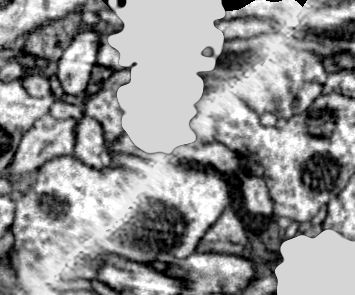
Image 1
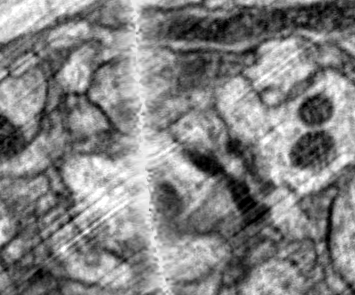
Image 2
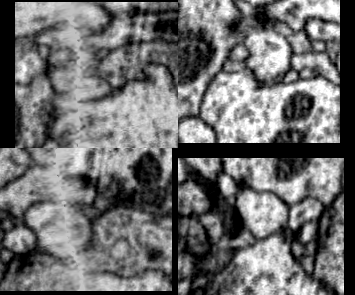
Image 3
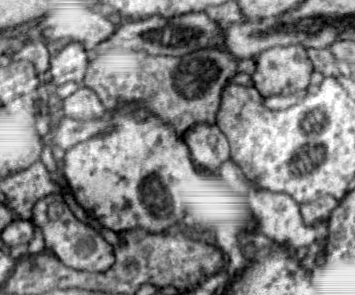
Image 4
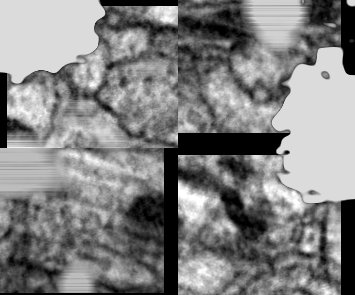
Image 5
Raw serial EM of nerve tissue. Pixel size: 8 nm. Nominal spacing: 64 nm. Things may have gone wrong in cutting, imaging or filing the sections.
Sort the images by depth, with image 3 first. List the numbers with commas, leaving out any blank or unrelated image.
3, 4, 2, 5, 1

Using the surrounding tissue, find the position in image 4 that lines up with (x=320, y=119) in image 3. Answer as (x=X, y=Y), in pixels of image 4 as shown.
(x=337, y=134)

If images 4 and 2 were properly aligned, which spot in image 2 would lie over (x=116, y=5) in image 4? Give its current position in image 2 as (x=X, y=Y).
(x=120, y=16)

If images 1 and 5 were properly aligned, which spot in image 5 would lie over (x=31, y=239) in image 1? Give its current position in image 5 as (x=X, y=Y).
(x=42, y=228)

